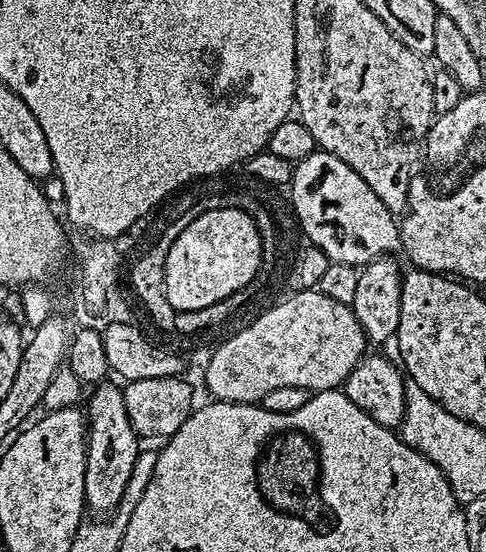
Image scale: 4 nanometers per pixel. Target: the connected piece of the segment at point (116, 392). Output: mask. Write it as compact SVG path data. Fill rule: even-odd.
M104 382L94 385L91 401L85 404L87 418L87 465L85 466L86 507L95 512L111 514L119 507L125 494L134 464L141 449L140 437L135 435L125 410L123 388Z

